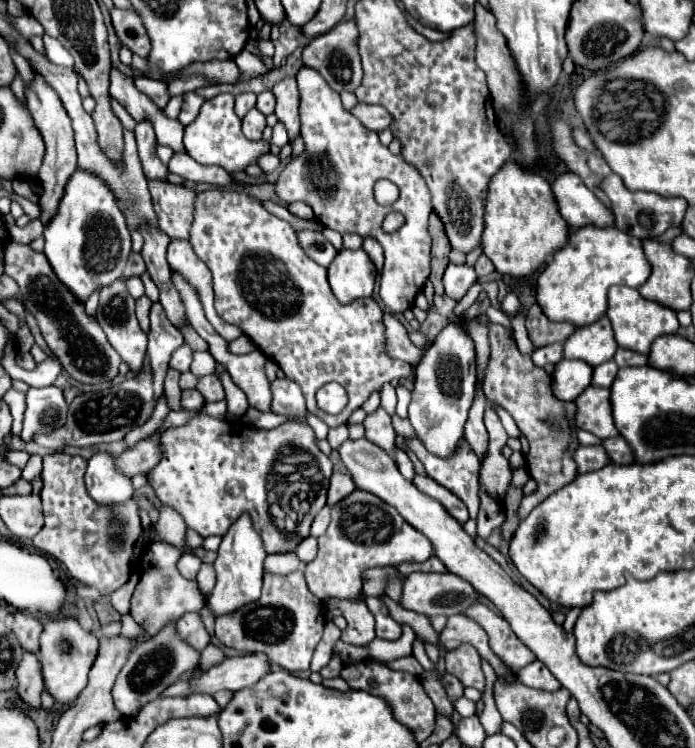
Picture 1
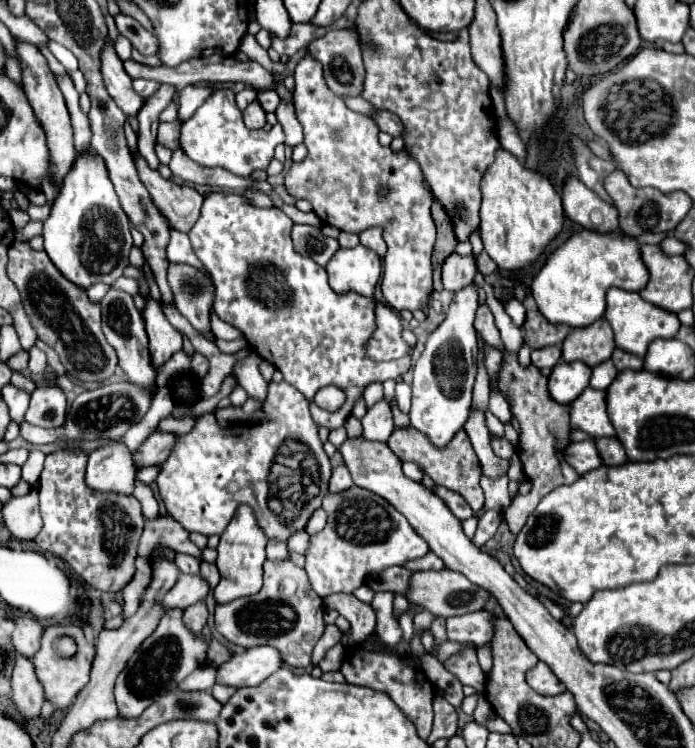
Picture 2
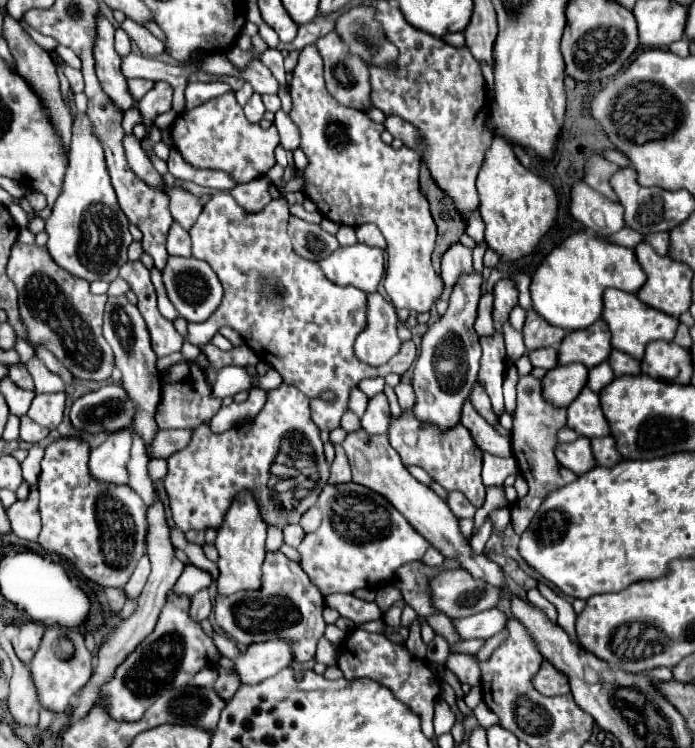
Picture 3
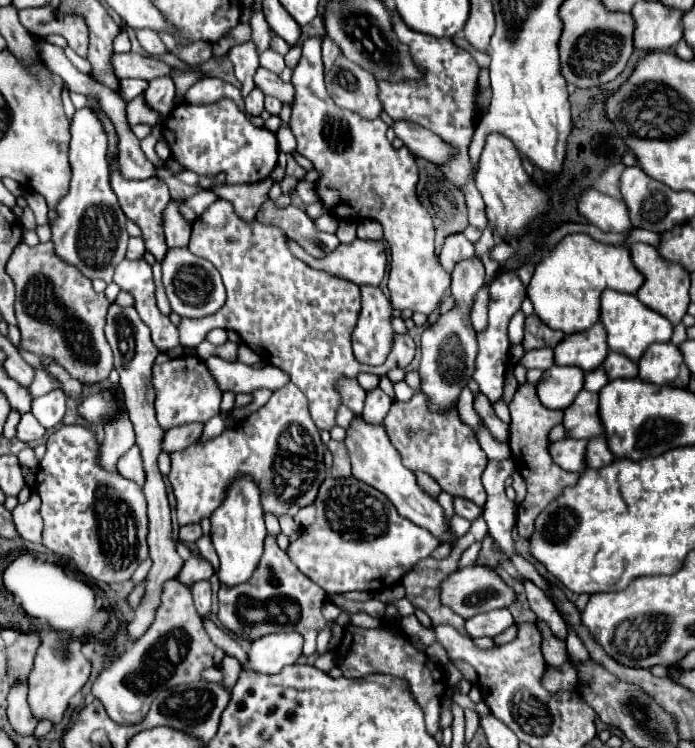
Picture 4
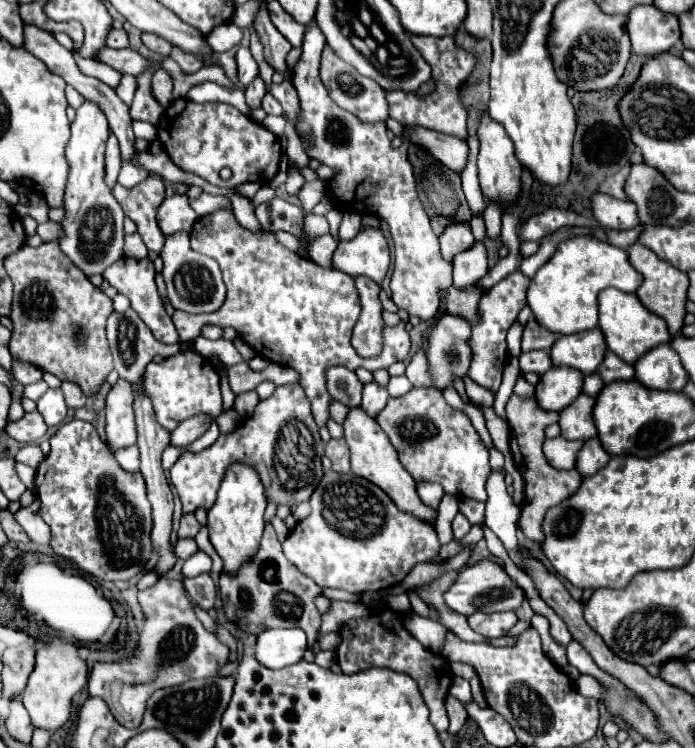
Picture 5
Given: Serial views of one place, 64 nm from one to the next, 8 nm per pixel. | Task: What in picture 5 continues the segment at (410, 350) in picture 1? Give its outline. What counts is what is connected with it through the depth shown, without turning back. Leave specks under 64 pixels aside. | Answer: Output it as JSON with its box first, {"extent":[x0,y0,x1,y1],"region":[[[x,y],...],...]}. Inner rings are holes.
{"extent":[352,278,384,358],"region":[[[360,278],[356,280],[356,288],[362,302],[362,314],[352,332],[352,346],[362,358],[376,358],[384,348],[384,320],[382,320],[382,302],[380,302],[380,286]]]}

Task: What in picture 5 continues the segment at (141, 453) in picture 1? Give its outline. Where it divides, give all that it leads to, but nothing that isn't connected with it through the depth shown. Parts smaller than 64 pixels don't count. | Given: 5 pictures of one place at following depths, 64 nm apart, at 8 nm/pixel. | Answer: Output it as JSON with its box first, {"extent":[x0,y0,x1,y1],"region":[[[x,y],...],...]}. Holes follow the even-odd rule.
{"extent":[170,416,212,448],"region":[[[194,416],[190,420],[184,420],[182,424],[178,424],[176,430],[172,430],[170,444],[176,448],[192,444],[196,438],[200,438],[208,430],[210,422],[212,422],[210,416]]]}

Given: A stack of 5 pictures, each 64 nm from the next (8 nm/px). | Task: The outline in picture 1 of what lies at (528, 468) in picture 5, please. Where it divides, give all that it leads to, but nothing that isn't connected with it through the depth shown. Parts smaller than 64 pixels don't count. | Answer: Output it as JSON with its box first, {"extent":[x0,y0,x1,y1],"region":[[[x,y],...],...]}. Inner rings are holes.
{"extent":[484,324,580,518],"region":[[[490,324],[490,360],[484,370],[484,392],[494,404],[500,404],[516,422],[520,432],[530,442],[530,454],[526,458],[530,476],[538,482],[538,490],[532,496],[524,496],[518,516],[526,518],[532,508],[546,500],[556,490],[564,488],[576,478],[574,450],[580,446],[576,436],[576,404],[562,402],[552,392],[552,376],[544,368],[538,368],[528,354],[522,354],[510,334],[500,324]]]}

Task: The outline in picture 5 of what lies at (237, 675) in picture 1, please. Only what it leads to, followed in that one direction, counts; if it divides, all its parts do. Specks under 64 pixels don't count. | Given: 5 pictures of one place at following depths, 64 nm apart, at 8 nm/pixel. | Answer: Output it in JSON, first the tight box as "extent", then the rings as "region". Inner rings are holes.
{"extent":[254,628,306,668],"region":[[[300,628],[262,632],[256,640],[254,658],[264,668],[284,668],[302,660],[306,652],[306,634]]]}

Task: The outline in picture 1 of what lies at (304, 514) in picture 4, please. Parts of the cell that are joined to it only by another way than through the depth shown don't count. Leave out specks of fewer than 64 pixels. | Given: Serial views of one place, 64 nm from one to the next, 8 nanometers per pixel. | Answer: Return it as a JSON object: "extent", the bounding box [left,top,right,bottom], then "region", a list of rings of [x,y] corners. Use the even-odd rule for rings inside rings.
{"extent":[310,506,330,538],"region":[[[324,506],[324,508],[320,510],[320,514],[314,518],[310,534],[312,534],[314,538],[322,536],[322,534],[326,532],[326,528],[328,528],[328,522],[330,522],[330,508],[328,508],[328,506]]]}

